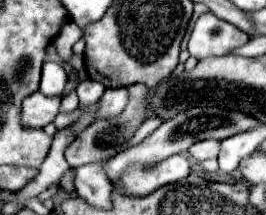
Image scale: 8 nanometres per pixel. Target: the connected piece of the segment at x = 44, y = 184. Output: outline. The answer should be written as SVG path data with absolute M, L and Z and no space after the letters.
M58 130L50 148L48 158L44 160L38 178L34 178L32 182L28 182L28 186L24 190L20 190L22 198L30 198L30 196L38 196L42 190L46 190L50 184L58 184L58 180L62 178L62 174L70 168L66 158L64 158L64 150L66 146L72 142L72 134L70 130Z

